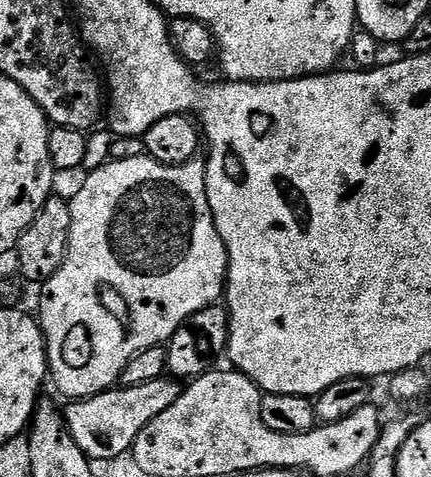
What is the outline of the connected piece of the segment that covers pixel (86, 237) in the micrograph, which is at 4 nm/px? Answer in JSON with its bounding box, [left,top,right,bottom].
[37,154,227,401]

